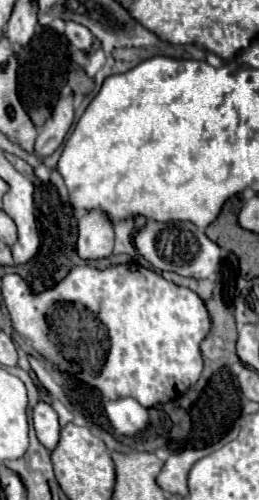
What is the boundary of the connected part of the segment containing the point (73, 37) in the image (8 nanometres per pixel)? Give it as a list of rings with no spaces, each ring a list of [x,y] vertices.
[[[67,21],[65,25],[67,25],[65,37],[69,39],[69,43],[71,43],[73,47],[89,53],[91,47],[93,47],[93,35],[91,35],[91,31],[89,31],[87,27],[79,25],[79,23],[73,23],[73,21]]]

